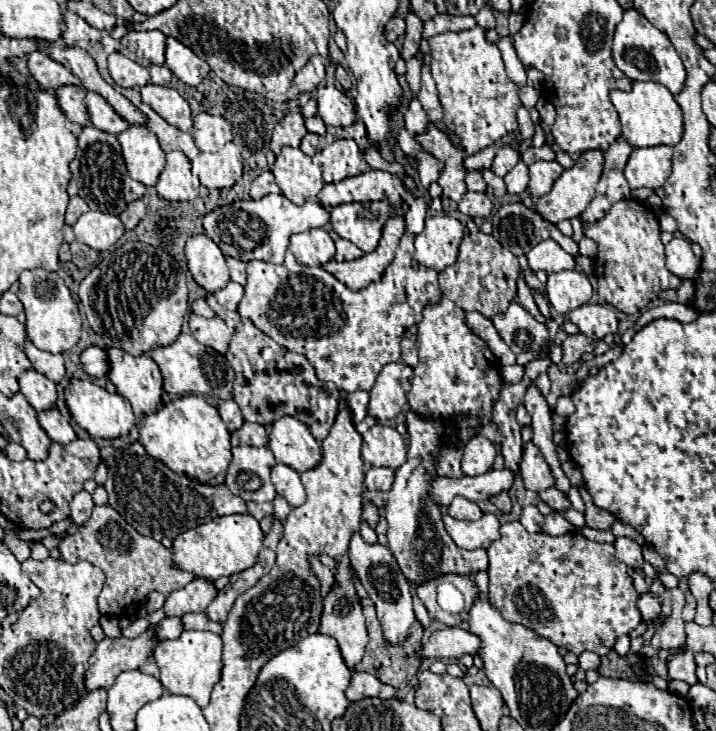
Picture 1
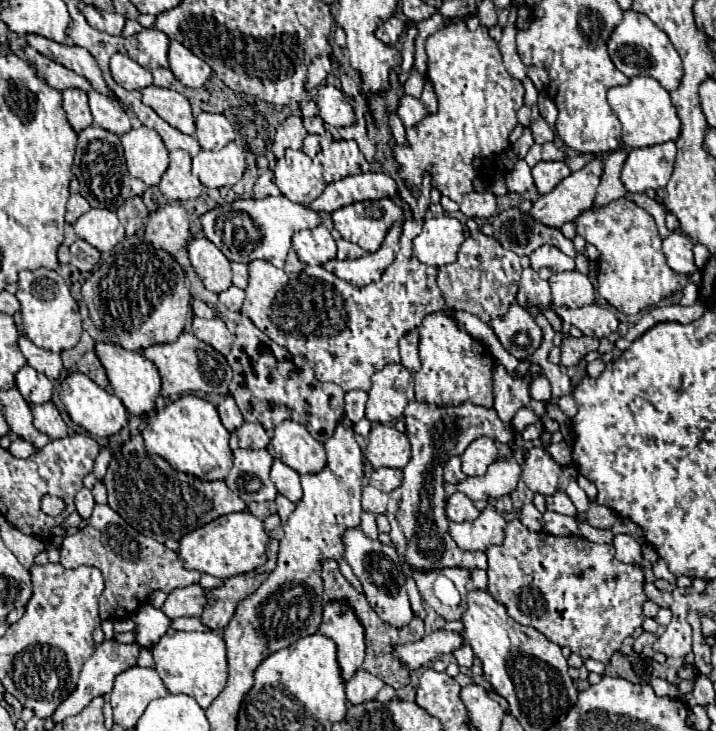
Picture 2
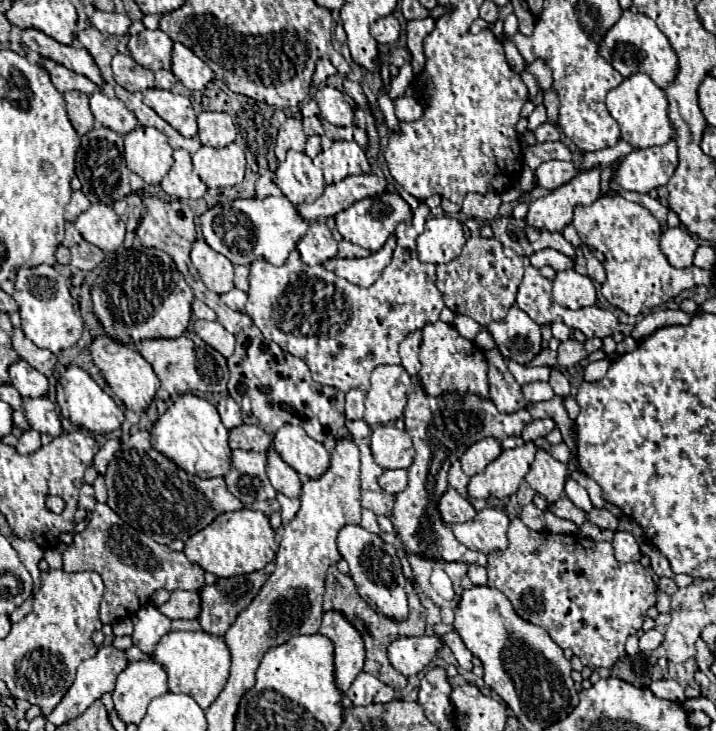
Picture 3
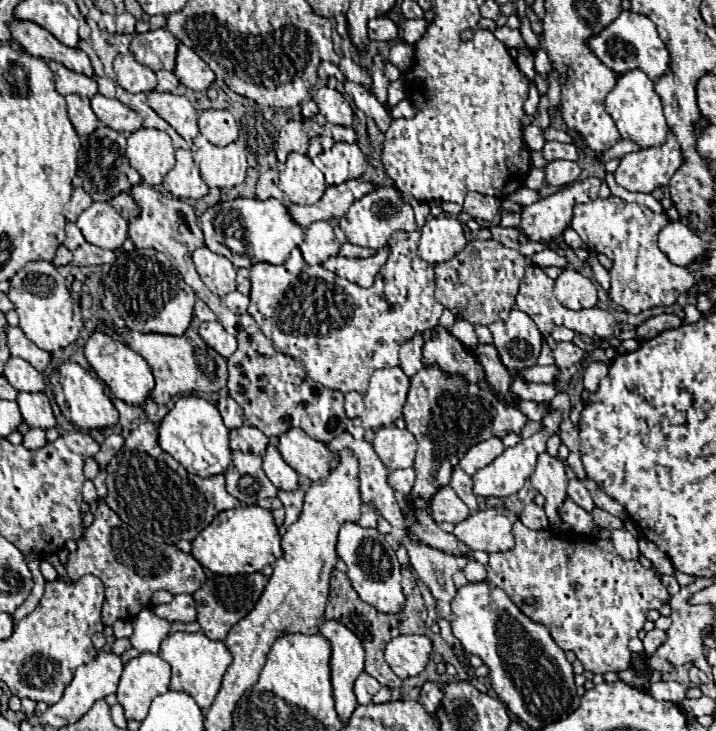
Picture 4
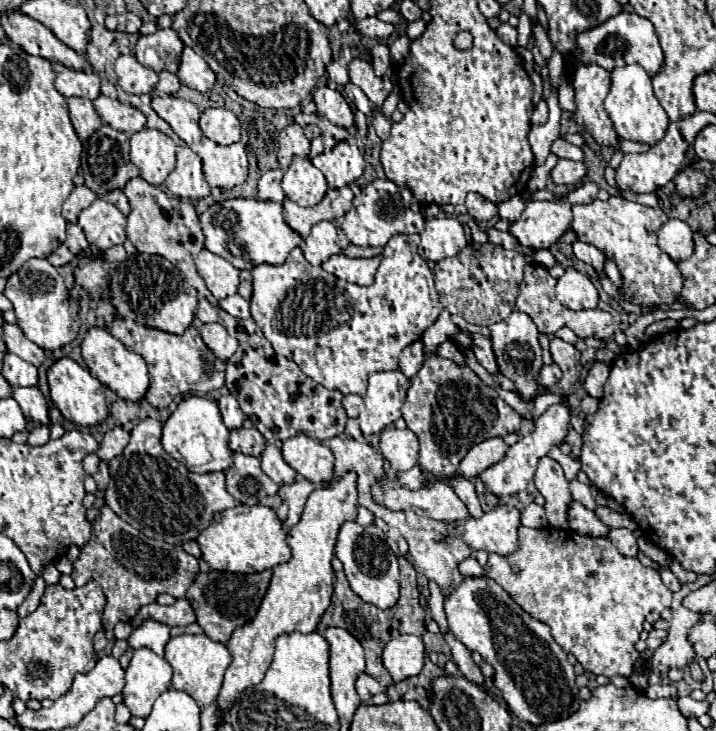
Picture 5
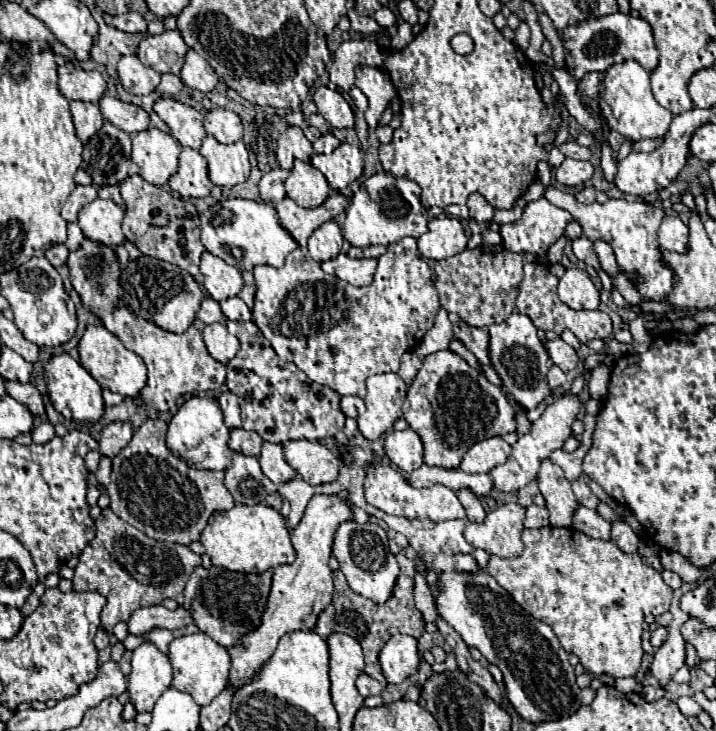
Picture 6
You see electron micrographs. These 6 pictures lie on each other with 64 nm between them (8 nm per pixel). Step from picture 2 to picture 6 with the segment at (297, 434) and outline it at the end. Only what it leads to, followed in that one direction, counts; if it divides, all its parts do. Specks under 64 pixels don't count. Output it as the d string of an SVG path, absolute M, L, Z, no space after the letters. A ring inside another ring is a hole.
M292 440L284 444L284 458L312 486L332 482L338 476L340 458L320 442Z

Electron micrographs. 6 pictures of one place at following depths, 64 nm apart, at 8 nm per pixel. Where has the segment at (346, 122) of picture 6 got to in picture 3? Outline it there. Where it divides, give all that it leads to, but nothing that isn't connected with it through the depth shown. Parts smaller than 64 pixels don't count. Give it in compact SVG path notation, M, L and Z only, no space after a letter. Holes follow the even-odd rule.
M324 86L314 94L314 100L320 108L320 116L334 124L334 126L352 126L354 122L354 108L348 104L346 96L332 88L332 86Z

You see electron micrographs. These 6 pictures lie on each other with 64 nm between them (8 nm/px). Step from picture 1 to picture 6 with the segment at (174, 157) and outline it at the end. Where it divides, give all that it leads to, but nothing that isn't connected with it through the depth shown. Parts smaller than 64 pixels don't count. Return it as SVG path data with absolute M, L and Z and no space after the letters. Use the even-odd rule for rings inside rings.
M182 148L178 172L170 176L168 186L184 198L204 198L212 190L208 180L208 164L204 156L192 148Z

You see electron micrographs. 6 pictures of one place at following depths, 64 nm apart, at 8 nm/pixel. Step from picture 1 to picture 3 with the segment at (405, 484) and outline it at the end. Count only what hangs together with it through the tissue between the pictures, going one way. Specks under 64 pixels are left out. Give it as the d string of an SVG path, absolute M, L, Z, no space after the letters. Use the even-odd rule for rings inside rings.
M418 384L414 386L414 392L408 396L408 404L404 410L404 422L406 432L412 436L416 456L412 466L408 468L408 488L396 494L390 516L406 554L428 556L428 560L448 560L486 566L486 556L482 552L472 552L456 540L450 526L444 524L442 516L438 514L436 504L440 496L448 490L446 474L452 460L458 460L474 442L482 438L492 436L502 442L504 438L520 436L522 428L532 420L534 418L526 408L514 414L500 414L490 400L480 400L474 394L444 394L440 398L432 398L426 396Z

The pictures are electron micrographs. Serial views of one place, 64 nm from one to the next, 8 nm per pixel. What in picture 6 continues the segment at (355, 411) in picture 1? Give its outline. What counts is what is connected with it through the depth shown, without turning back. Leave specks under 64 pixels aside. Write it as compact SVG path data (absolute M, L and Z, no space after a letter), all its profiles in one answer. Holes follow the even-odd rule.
M344 396L344 398L342 398L342 402L340 402L340 408L342 408L342 412L344 412L346 416L350 416L350 418L358 417L358 401L356 398L358 397Z

